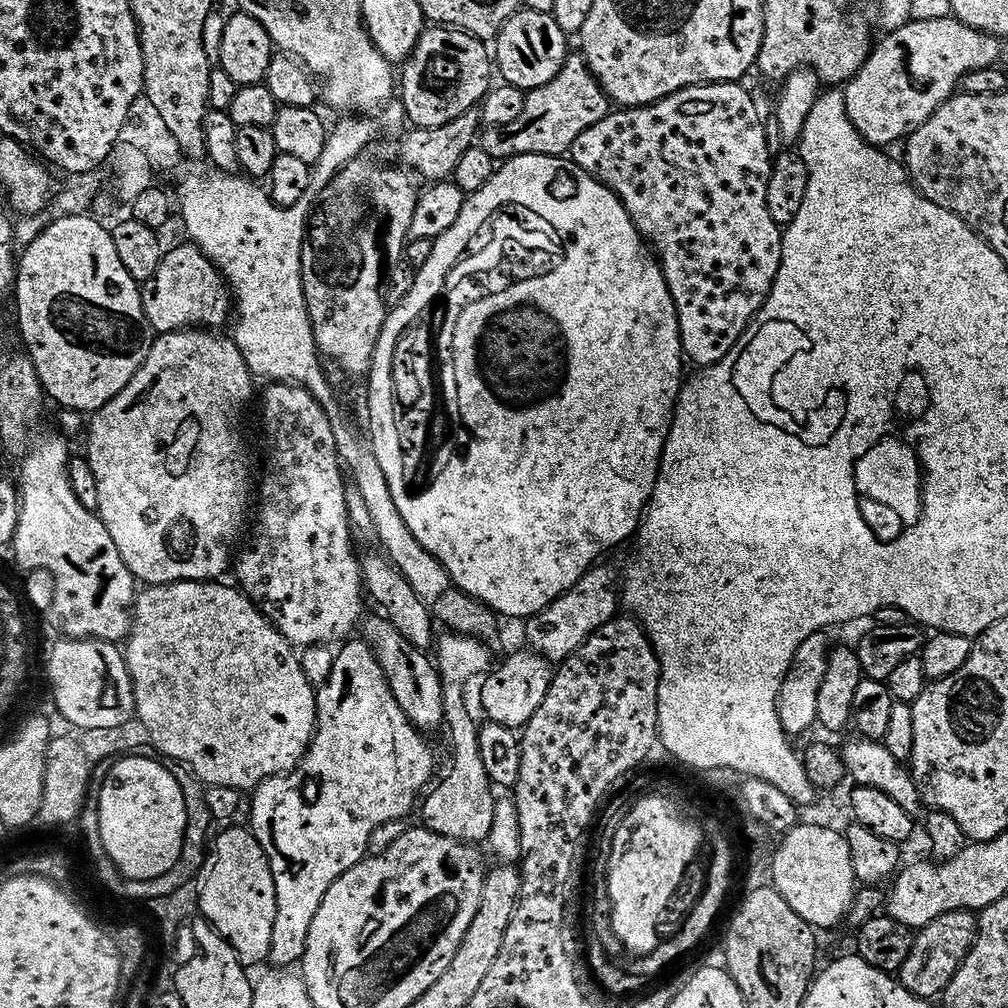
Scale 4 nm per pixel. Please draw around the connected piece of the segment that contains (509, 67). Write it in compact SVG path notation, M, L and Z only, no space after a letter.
M517 10L494 37L496 60L500 63L500 76L504 79L501 81L521 90L546 87L550 82L554 82L554 78L558 78L565 62L568 61L568 40L569 33L560 29L551 14Z

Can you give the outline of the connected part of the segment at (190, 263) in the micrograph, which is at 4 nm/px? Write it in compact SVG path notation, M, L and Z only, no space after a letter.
M185 242L173 252L163 253L155 276L143 285L142 312L160 334L184 330L189 326L207 326L216 330L228 312L230 316L230 300L220 273L212 267L208 257Z

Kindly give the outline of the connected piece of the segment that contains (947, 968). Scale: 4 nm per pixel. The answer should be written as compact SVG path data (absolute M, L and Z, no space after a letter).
M975 911L951 912L933 924L919 929L912 941L912 949L898 973L899 983L917 996L933 998L945 991L956 971L964 963L964 948L972 951L978 935L978 916Z

